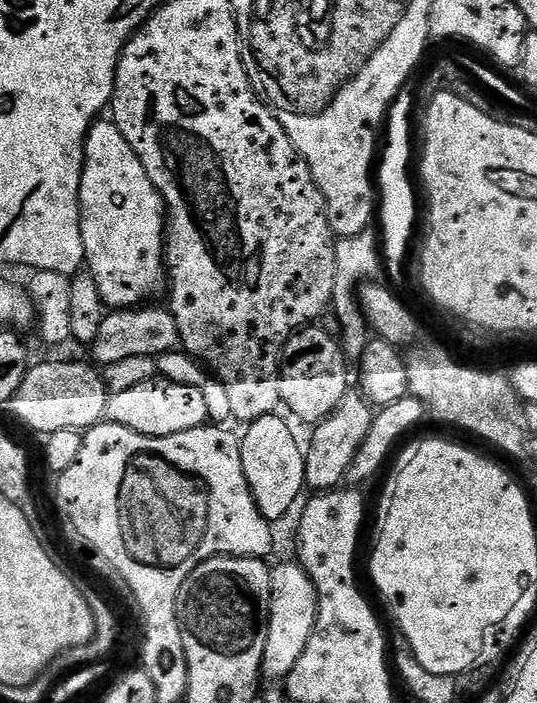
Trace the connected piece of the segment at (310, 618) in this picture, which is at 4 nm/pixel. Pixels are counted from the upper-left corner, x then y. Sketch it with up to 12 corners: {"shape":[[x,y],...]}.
{"shape":[[303,564],[272,568],[265,681],[294,670],[320,599]]}

